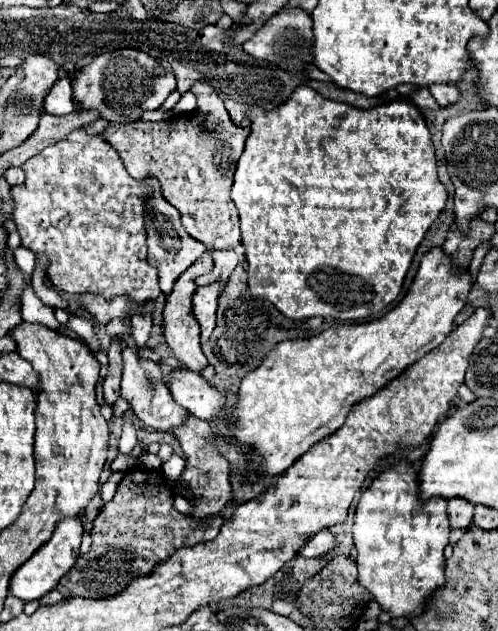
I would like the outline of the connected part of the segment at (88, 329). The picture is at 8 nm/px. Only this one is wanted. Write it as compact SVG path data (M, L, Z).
M72 314L72 316L68 318L66 328L72 330L72 332L76 332L78 336L82 336L84 342L90 346L92 352L100 352L102 346L100 346L100 340L98 340L96 332L94 332L94 324L96 324L96 322L94 322L90 316L86 316L86 314Z

